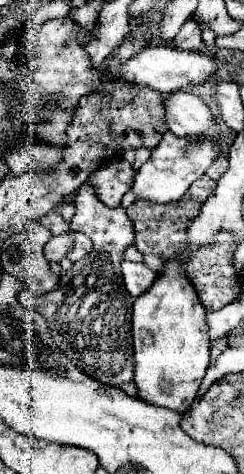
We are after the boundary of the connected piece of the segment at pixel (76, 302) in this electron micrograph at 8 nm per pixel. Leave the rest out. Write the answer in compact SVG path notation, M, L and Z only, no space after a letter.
M87 183L81 185L75 195L71 231L87 235L93 241L93 251L61 275L57 289L45 295L35 295L25 289L19 293L19 301L25 311L45 317L53 341L65 355L69 355L79 371L103 385L121 387L133 379L135 363L131 337L133 297L125 291L125 283L121 279L123 251L135 243L135 231L125 209L105 207L97 201L97 195L93 195L93 189Z

